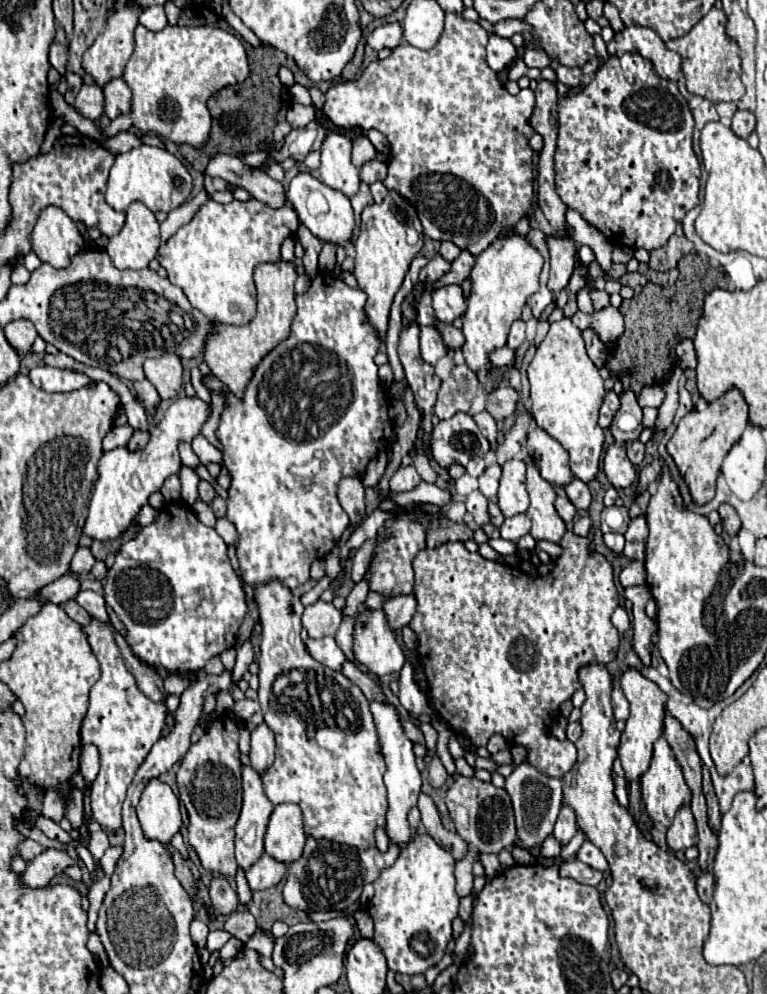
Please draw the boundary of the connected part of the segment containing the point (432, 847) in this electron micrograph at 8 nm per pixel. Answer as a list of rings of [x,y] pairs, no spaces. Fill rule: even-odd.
[[[426,832],[414,836],[414,840],[400,852],[398,860],[382,870],[380,878],[374,882],[374,898],[368,904],[368,914],[374,920],[374,942],[386,956],[388,968],[402,974],[424,974],[428,968],[436,966],[448,942],[452,940],[452,920],[458,916],[460,898],[454,892],[454,858],[444,848],[440,848],[434,838]]]

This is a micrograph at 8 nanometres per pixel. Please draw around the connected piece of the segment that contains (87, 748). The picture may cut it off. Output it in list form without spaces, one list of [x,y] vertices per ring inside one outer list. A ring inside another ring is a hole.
[[[84,744],[82,754],[80,754],[80,770],[88,782],[92,782],[96,778],[98,766],[100,766],[98,748],[94,744]]]

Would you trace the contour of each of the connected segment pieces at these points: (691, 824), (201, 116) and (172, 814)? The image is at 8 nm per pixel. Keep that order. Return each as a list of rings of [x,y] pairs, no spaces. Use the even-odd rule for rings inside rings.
[[[682,806],[676,812],[674,822],[668,828],[666,842],[668,842],[668,848],[672,848],[672,850],[686,850],[686,848],[690,848],[690,846],[694,846],[698,842],[696,822],[694,822],[690,806]]]
[[[138,24],[134,30],[134,52],[122,76],[132,90],[132,112],[102,128],[100,142],[118,132],[138,128],[140,132],[152,132],[176,144],[202,146],[210,134],[208,98],[224,86],[244,82],[248,70],[246,50],[230,32],[210,26],[182,28],[170,24],[160,32],[152,32]]]
[[[152,778],[146,784],[140,802],[136,806],[136,812],[144,834],[164,844],[170,842],[170,838],[182,826],[178,798],[174,796],[172,788],[158,778]]]

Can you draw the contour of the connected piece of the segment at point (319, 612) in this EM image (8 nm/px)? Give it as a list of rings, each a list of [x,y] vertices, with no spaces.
[[[324,600],[306,606],[302,614],[302,626],[308,630],[310,638],[334,636],[340,626],[340,620],[342,620],[342,612],[336,610],[334,604],[328,604]]]

